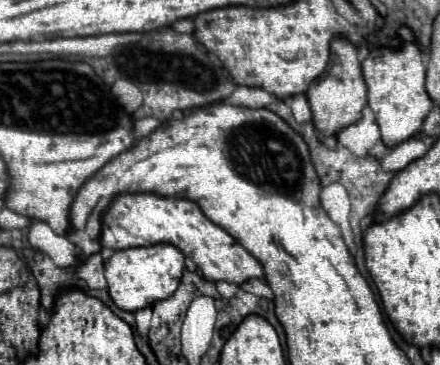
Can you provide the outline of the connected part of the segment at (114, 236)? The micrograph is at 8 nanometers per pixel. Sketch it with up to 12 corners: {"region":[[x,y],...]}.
{"region":[[121,193],[103,247],[173,243],[209,281],[263,279],[261,263],[183,197]]}

